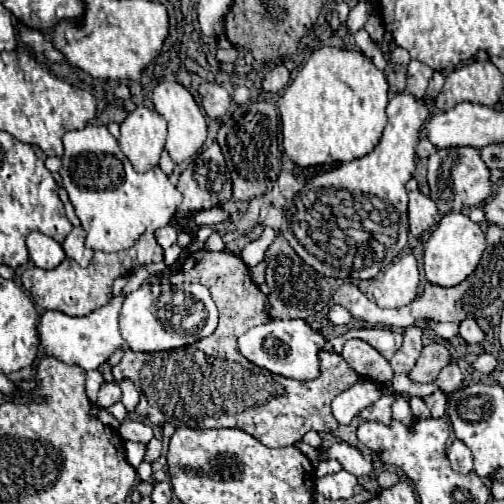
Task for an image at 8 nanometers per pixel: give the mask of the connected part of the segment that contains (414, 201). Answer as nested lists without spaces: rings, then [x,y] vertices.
[[[420,190],[408,192],[408,226],[412,236],[422,236],[426,230],[434,226],[434,216],[436,216],[436,204],[420,194]]]

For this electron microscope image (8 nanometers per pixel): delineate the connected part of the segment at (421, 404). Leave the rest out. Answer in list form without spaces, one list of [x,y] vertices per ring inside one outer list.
[[[420,398],[410,399],[410,408],[413,415],[417,418],[428,418],[431,417],[430,410],[426,406],[425,402]]]

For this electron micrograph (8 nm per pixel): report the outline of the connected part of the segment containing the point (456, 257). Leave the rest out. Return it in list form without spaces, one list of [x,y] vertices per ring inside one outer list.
[[[446,214],[432,230],[430,238],[424,242],[424,276],[436,286],[456,286],[466,280],[478,266],[482,252],[486,248],[486,238],[478,224],[474,224],[464,214]]]

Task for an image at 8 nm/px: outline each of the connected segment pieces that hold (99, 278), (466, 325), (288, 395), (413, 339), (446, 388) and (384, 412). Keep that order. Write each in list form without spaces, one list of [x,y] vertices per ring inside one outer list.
[[[150,232],[150,234],[142,234],[142,238],[130,250],[122,250],[122,252],[114,252],[114,254],[96,252],[92,262],[86,268],[78,266],[70,258],[66,258],[60,266],[56,266],[52,270],[42,270],[42,268],[32,266],[22,274],[22,284],[26,290],[32,292],[34,302],[40,308],[58,310],[68,316],[86,316],[94,308],[104,306],[112,298],[112,282],[118,276],[128,276],[140,266],[146,266],[152,262],[162,262],[162,260],[164,260],[164,250],[156,242],[156,236]]]
[[[472,318],[460,324],[460,336],[466,342],[484,342],[484,332],[478,328],[476,320],[472,320]]]
[[[198,250],[186,258],[170,282],[174,286],[182,282],[204,284],[220,310],[220,324],[210,338],[178,350],[124,352],[120,364],[112,372],[114,378],[132,380],[140,388],[140,408],[144,420],[150,422],[150,418],[154,418],[154,424],[158,426],[168,422],[176,428],[180,422],[188,428],[238,428],[268,448],[294,446],[296,442],[302,442],[302,436],[308,430],[316,430],[320,434],[336,430],[338,422],[330,410],[330,402],[358,380],[358,374],[348,368],[340,354],[320,352],[320,376],[302,382],[262,370],[246,362],[246,358],[236,352],[236,338],[240,332],[268,322],[266,296],[254,286],[248,274],[248,266],[238,256],[230,252]]]
[[[418,326],[406,328],[406,332],[404,332],[404,344],[400,346],[400,350],[390,360],[392,370],[408,374],[414,368],[420,350],[422,350],[422,328],[418,328]]]
[[[454,364],[444,366],[444,368],[440,370],[438,378],[436,378],[438,388],[440,388],[442,392],[446,392],[446,394],[450,394],[450,392],[458,390],[458,388],[462,386],[462,382],[464,382],[464,376],[462,376],[460,368],[458,368],[458,366],[454,366]]]
[[[390,394],[390,396],[382,396],[382,398],[380,398],[378,402],[374,402],[372,406],[360,410],[358,418],[374,420],[374,422],[382,422],[382,424],[386,424],[386,422],[390,422],[390,418],[392,418],[392,412],[390,412],[392,402],[394,402],[394,394]]]

